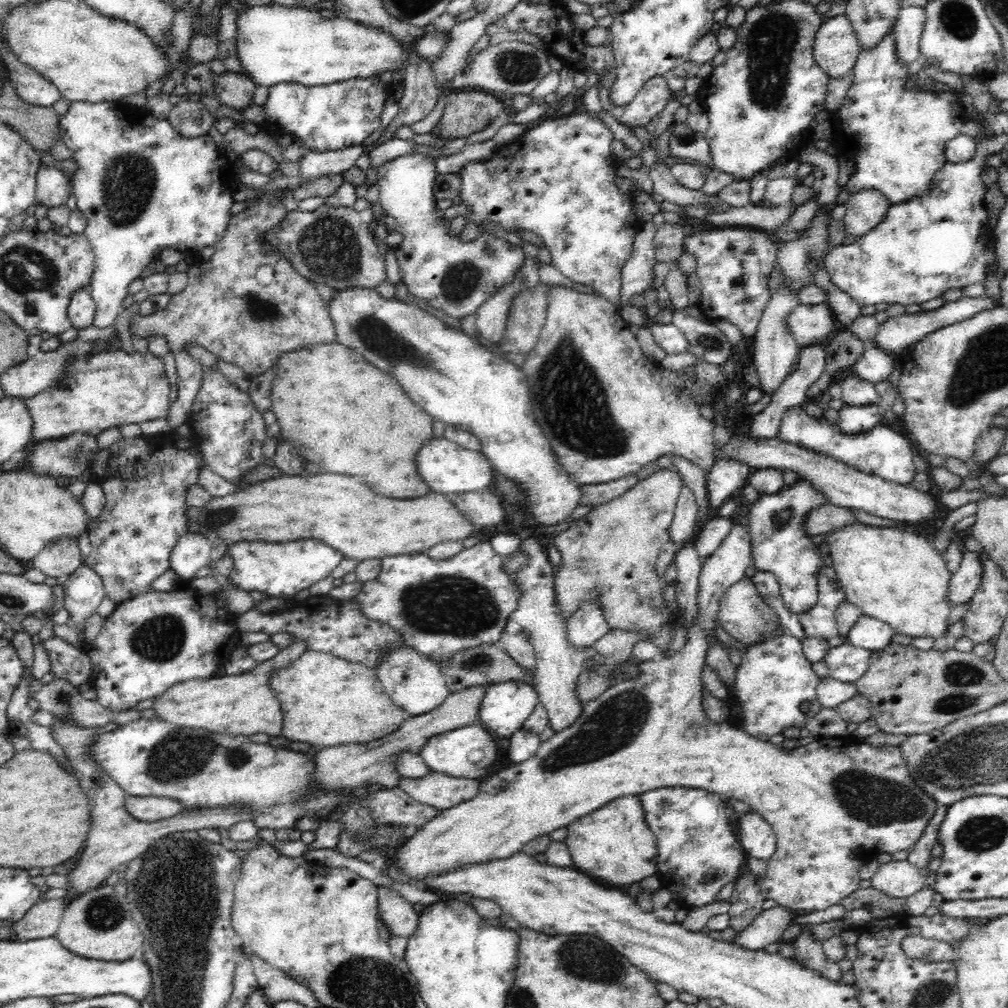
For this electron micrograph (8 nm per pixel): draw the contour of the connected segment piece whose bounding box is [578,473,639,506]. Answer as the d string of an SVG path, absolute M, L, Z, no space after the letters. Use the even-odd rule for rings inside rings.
M632 473L607 483L580 485L582 498L580 498L578 506L583 504L596 506L618 498L618 496L622 496L624 492L630 490L638 481L636 473Z

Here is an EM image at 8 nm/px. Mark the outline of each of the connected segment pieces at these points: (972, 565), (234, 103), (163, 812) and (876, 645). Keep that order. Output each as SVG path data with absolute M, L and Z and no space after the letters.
M963 551L963 558L956 572L951 573L949 601L953 606L970 601L981 586L984 565L980 553Z
M226 71L214 78L213 94L221 104L239 111L254 105L253 94L257 84L243 74Z
M133 797L126 798L126 810L134 818L144 822L164 820L186 810L183 804L172 798Z
M862 616L848 631L847 642L857 648L874 652L889 646L894 633L886 623Z

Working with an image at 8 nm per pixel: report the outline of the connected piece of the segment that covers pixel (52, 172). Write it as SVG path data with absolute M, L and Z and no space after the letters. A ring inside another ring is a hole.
M42 164L38 170L36 198L37 204L54 208L66 204L72 195L70 175L56 167L47 167Z

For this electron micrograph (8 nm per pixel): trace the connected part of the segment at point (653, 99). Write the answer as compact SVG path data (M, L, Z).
M663 75L654 76L645 82L630 103L616 107L610 101L608 94L611 88L607 85L600 85L598 89L598 97L603 103L603 110L608 111L616 121L626 127L646 127L650 121L657 122L658 114L664 110L670 100L684 97L684 89L675 94L668 87Z

